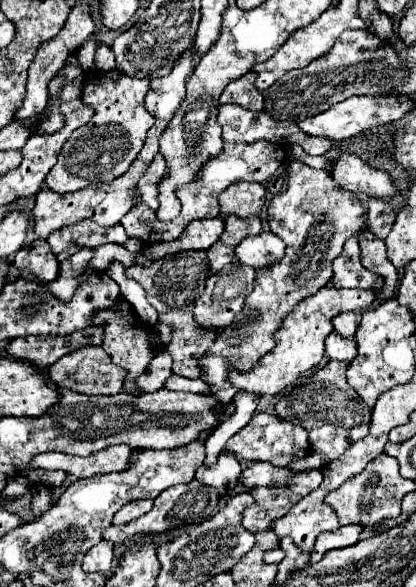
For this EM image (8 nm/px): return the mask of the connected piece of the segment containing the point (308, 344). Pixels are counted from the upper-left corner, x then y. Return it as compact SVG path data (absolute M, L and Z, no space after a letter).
M325 287L319 289L315 295L303 299L297 303L297 307L281 321L281 327L273 333L275 335L275 347L265 353L257 365L249 371L237 371L235 367L229 367L229 383L245 393L255 395L279 395L289 385L293 385L305 371L319 365L323 357L323 343L329 333L333 333L331 319L345 311L359 311L371 305L375 297L369 291L363 289L333 289Z

